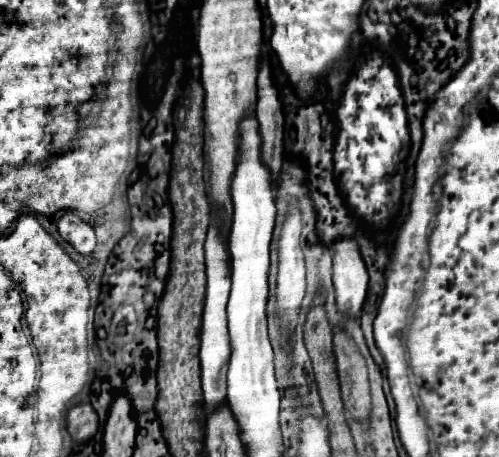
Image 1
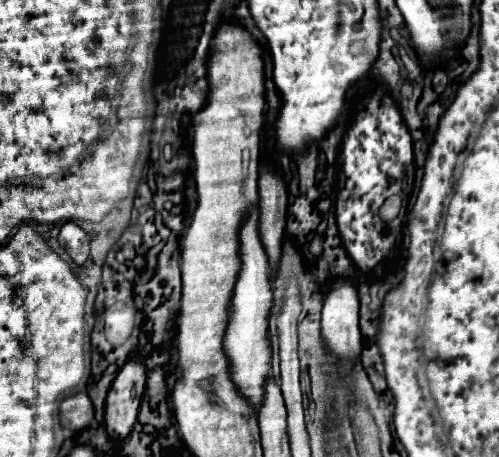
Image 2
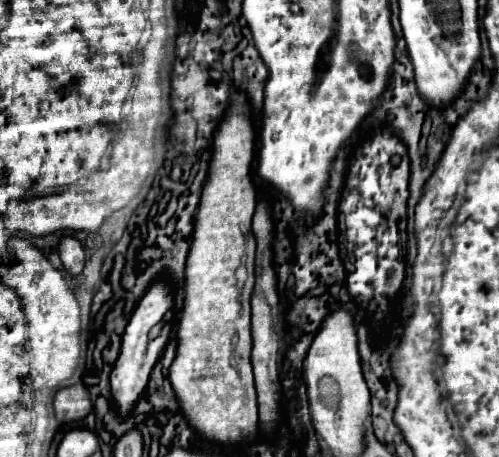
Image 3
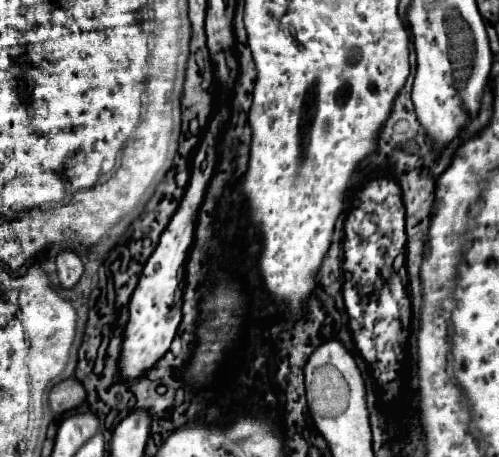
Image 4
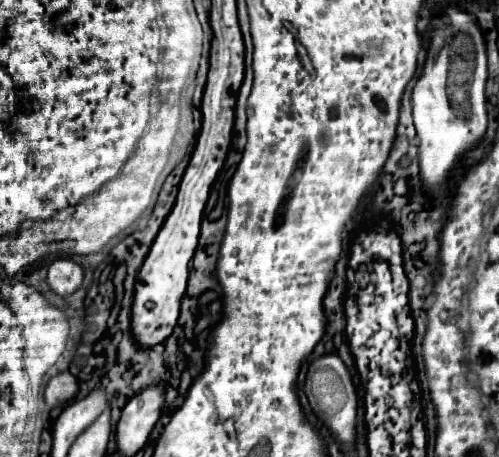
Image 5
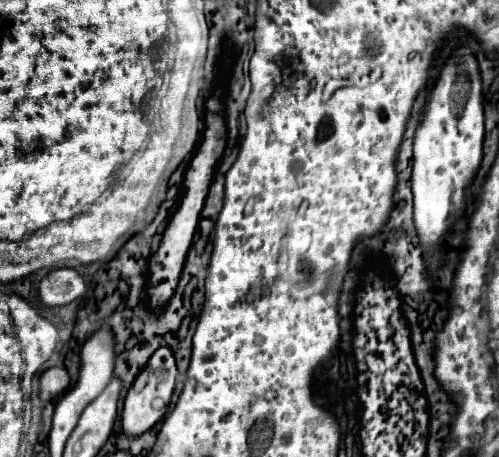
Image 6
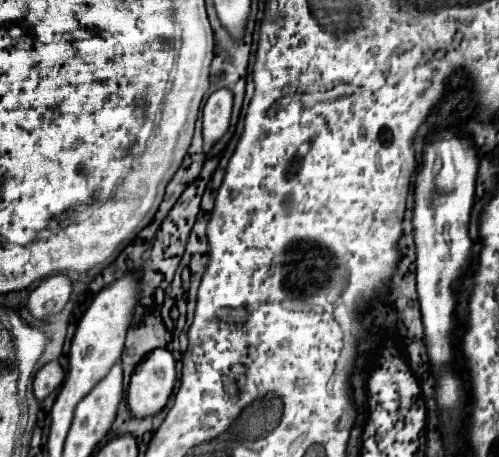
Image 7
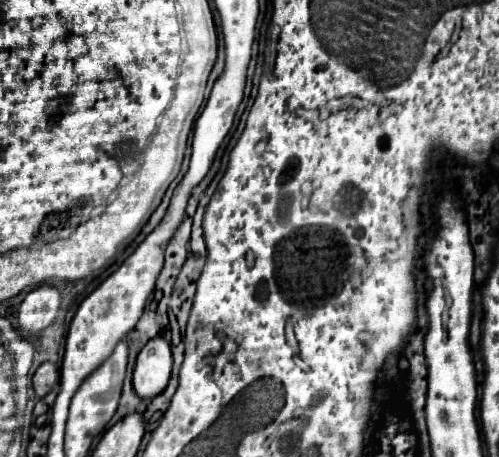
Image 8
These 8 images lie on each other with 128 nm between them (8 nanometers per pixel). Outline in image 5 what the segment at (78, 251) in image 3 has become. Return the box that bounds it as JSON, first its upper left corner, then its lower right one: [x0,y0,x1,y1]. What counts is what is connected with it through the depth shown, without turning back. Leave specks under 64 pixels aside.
[48,260,82,296]

